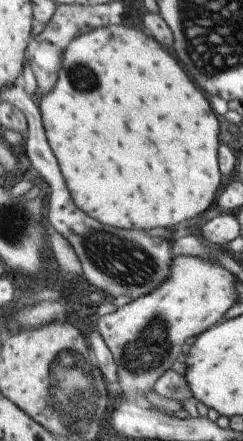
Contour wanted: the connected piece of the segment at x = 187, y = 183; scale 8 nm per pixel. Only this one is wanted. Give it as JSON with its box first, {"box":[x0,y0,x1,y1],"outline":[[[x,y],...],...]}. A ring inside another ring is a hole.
{"box":[38,24,223,229],"outline":[[[121,24],[98,27],[79,36],[67,48],[57,85],[49,93],[41,94],[38,97],[48,140],[52,150],[59,158],[59,164],[63,166],[63,176],[65,176],[66,184],[71,190],[71,197],[77,207],[81,206],[80,210],[85,211],[86,214],[91,214],[93,218],[99,218],[99,222],[119,229],[169,228],[169,226],[175,226],[179,222],[185,222],[185,220],[203,215],[205,210],[209,210],[213,204],[216,204],[217,192],[220,192],[219,188],[223,184],[218,154],[221,147],[219,144],[220,116],[215,114],[207,96],[195,86],[195,82],[187,76],[183,66],[155,38],[147,36],[141,28]]]}

